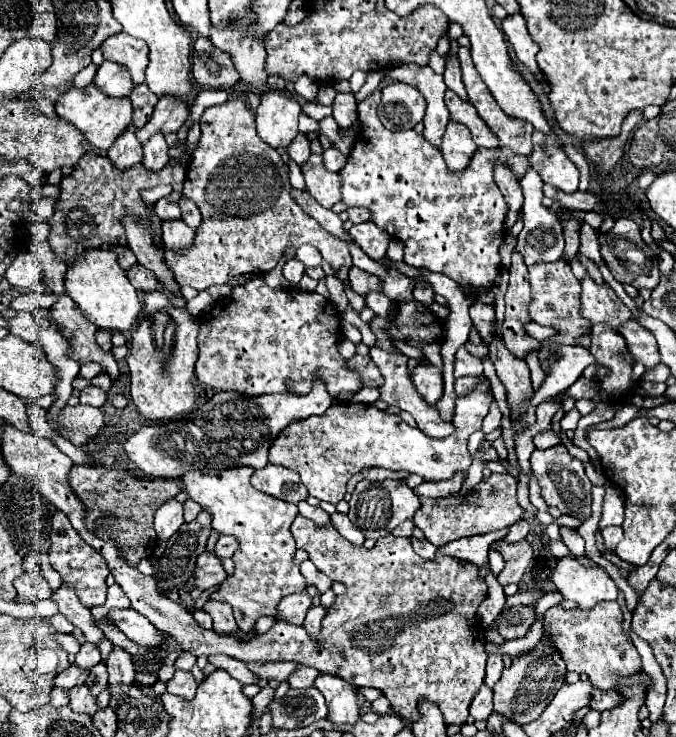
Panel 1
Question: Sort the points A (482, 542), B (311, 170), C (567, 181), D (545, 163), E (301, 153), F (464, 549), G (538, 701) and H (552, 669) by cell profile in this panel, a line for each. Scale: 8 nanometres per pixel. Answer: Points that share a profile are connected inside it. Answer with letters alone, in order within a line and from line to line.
A F
B
C D
E
G H

